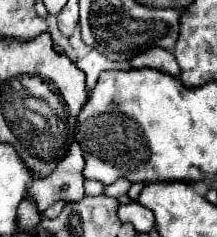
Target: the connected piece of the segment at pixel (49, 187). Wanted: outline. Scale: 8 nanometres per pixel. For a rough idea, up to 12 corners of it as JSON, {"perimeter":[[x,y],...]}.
{"perimeter":[[71,143],[27,197],[43,213],[55,201],[83,199],[83,151]]}

